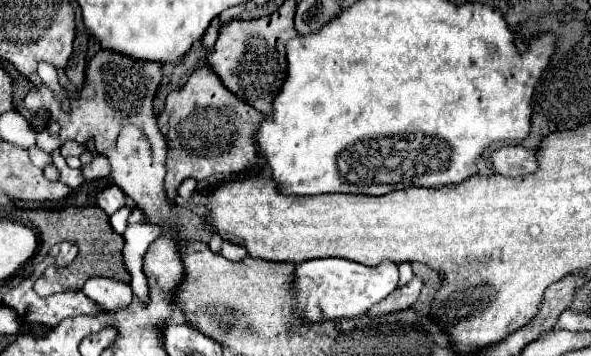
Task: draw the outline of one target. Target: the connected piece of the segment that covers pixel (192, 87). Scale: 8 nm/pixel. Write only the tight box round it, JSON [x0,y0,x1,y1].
[156,66,262,202]

